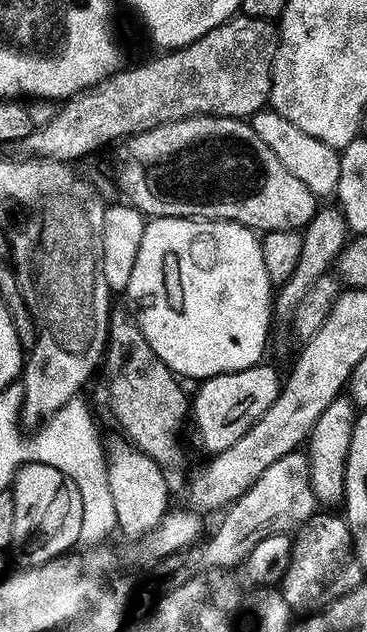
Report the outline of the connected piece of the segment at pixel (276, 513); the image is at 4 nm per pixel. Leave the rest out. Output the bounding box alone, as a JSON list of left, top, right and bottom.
[202,450,317,571]

